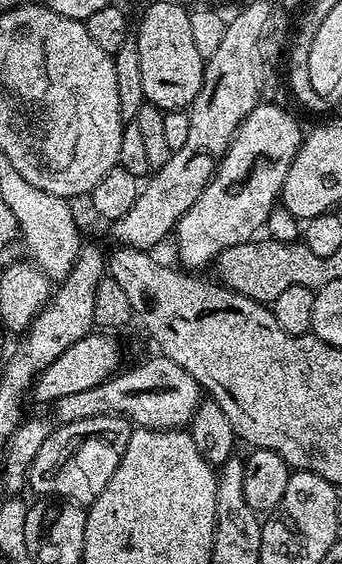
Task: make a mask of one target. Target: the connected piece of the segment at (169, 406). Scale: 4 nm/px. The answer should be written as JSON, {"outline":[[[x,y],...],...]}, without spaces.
{"outline":[[[156,356],[145,359],[132,370],[125,370],[112,374],[93,388],[85,388],[85,392],[61,396],[53,404],[54,421],[62,424],[110,414],[122,416],[145,430],[177,430],[190,423],[193,412],[201,401],[201,387],[196,378],[189,376],[189,372],[181,368],[181,364],[173,364],[173,360]]]}

